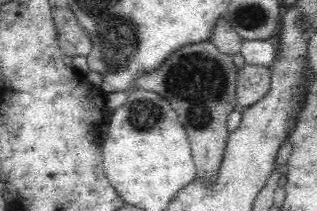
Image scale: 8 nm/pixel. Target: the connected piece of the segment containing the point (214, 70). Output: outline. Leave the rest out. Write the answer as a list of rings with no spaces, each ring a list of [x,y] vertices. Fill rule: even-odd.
[[[207,40],[177,48],[158,67],[139,71],[130,82],[133,90],[150,90],[169,102],[186,130],[198,176],[203,183],[215,180],[223,160],[229,136],[225,128],[227,116],[237,105],[237,75],[238,68],[233,64],[232,55],[222,54]]]

